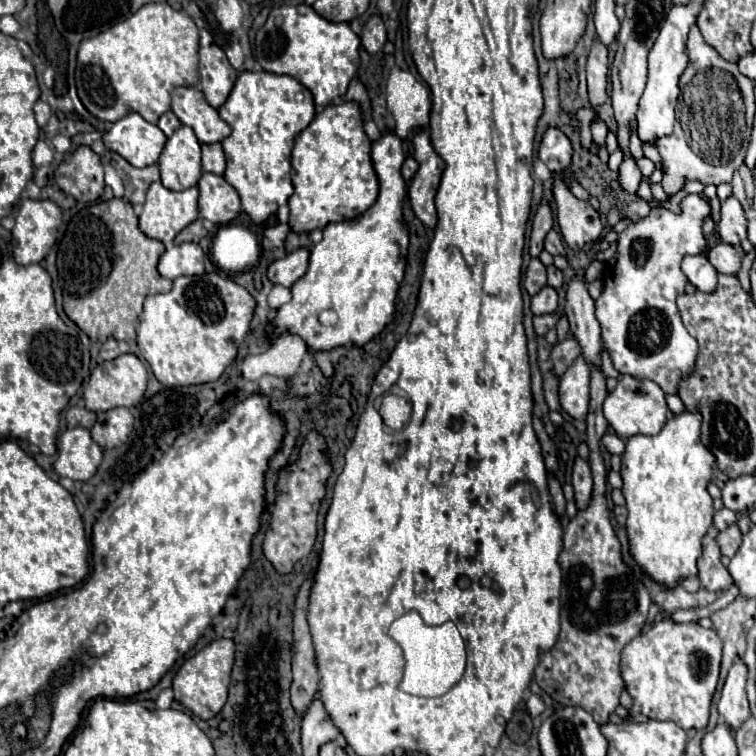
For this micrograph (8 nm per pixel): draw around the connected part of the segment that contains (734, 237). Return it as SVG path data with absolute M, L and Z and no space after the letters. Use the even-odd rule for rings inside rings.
M730 196L722 202L720 210L720 222L718 222L718 234L720 240L732 246L738 246L746 238L746 218L740 202Z

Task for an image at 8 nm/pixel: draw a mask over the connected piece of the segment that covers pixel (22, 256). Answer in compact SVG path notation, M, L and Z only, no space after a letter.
M24 200L16 214L16 226L12 228L12 254L16 264L42 262L48 248L56 242L56 228L62 222L62 210L52 200Z

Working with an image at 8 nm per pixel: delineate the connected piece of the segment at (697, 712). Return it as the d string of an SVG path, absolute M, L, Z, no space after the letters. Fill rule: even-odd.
M670 616L654 622L652 628L646 628L640 636L632 638L622 652L622 678L626 682L626 690L634 700L630 714L644 714L654 720L672 720L680 728L706 728L710 716L710 702L718 686L720 676L720 636L712 632L712 628L702 628L698 622L678 624Z

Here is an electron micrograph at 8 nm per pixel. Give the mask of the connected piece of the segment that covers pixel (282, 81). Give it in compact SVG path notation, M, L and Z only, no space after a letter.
M242 72L224 102L218 108L220 118L230 124L232 134L222 142L226 154L224 180L236 188L242 210L252 222L262 224L294 192L290 180L290 152L296 136L312 122L316 108L312 94L292 76L270 72Z

